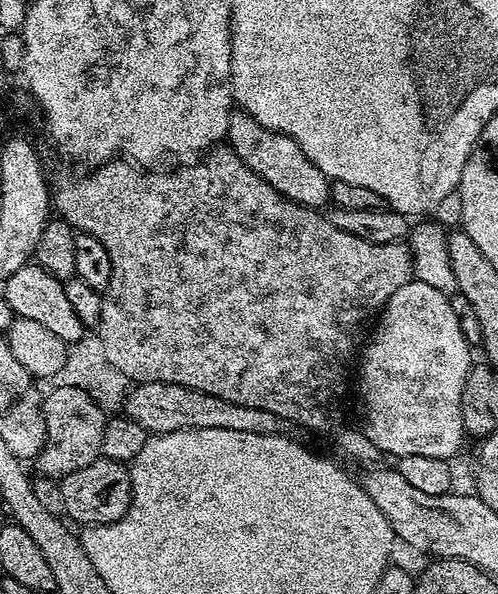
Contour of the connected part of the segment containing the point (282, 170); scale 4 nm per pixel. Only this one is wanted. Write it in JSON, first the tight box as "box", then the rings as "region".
{"box":[226,111,330,210],"region":[[[235,111],[230,115],[226,141],[245,165],[252,167],[266,183],[276,187],[276,191],[280,191],[280,195],[288,200],[317,210],[330,201],[330,178],[320,171],[320,167],[316,167],[316,163],[312,163],[312,159],[308,159],[308,155],[304,155],[304,151],[300,151],[300,143],[296,143],[296,139],[256,123],[252,115]]]}

